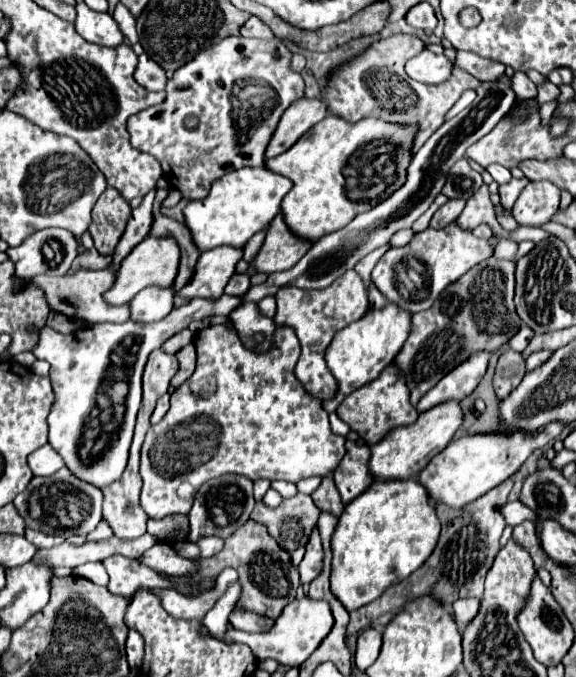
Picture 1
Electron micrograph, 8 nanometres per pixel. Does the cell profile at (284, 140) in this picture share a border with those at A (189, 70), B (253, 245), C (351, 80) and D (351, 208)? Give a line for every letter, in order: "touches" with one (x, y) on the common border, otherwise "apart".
A: touches (277, 124)
B: apart
C: touches (326, 105)
D: touches (298, 139)

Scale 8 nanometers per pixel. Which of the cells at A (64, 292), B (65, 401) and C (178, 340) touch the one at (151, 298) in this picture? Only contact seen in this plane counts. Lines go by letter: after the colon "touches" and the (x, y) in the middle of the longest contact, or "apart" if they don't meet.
A: touches (129, 311)
B: touches (150, 323)
C: apart

